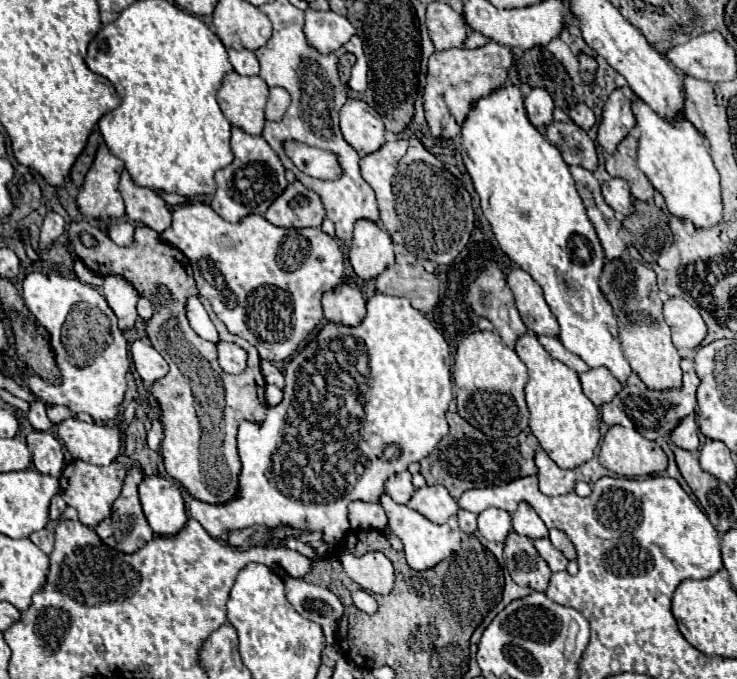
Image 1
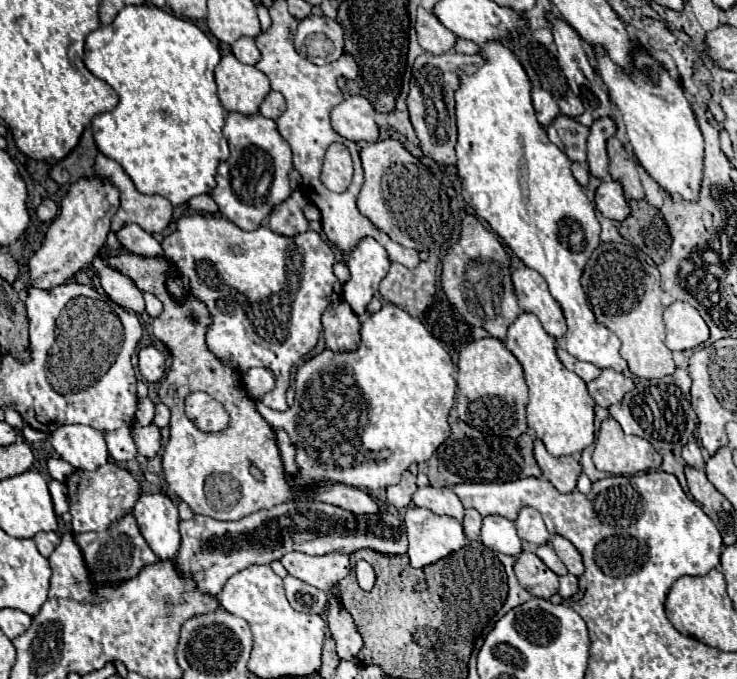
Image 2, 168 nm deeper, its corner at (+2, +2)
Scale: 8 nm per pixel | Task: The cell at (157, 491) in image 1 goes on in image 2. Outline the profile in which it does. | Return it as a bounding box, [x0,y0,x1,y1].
[132,493,180,559]

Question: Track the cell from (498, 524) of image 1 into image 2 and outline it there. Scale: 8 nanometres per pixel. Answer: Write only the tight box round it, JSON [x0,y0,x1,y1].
[480,515,522,557]

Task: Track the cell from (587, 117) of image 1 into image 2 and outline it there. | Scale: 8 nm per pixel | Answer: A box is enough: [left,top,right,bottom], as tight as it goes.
[560,97,582,117]

